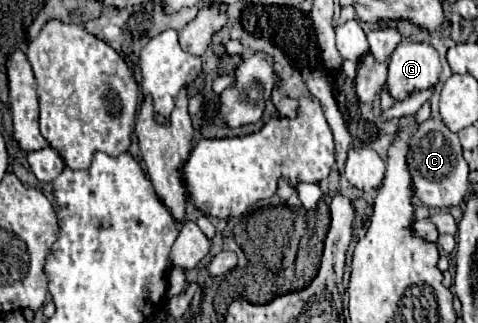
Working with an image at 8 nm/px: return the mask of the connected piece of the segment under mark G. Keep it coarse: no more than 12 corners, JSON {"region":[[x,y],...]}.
{"region":[[403,38],[391,54],[387,90],[405,100],[437,84],[433,46]]}

